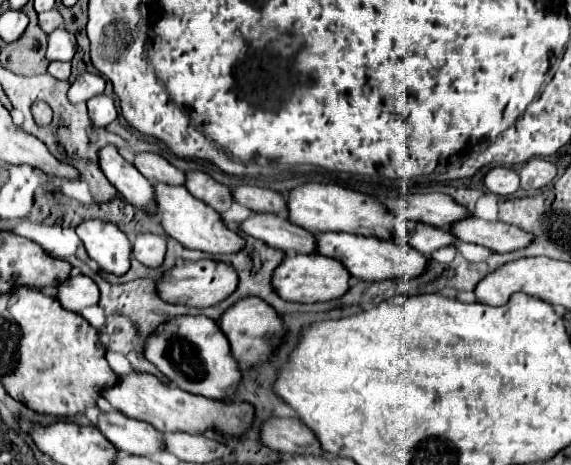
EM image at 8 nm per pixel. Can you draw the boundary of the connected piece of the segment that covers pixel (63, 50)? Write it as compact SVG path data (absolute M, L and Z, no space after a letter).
M55 29L49 33L49 45L47 45L47 59L49 61L71 61L77 49L75 35L67 29Z

